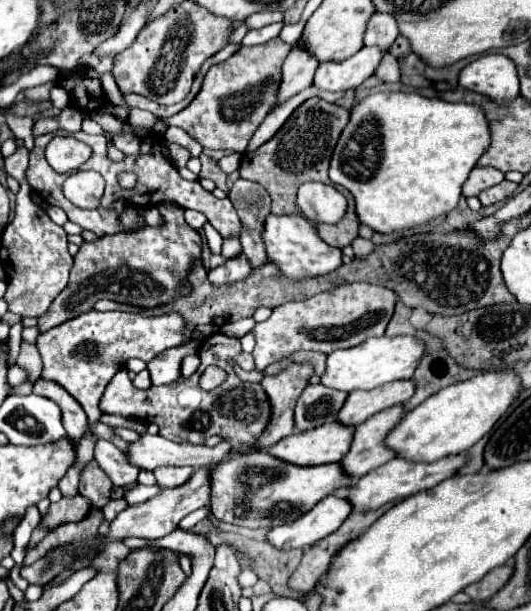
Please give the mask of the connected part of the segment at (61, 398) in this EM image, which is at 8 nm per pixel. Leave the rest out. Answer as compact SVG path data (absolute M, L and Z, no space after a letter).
M37 380L33 384L33 394L41 394L45 398L51 398L53 402L59 404L61 412L63 412L63 426L67 430L67 438L73 442L79 442L85 432L89 430L89 422L85 412L81 410L81 406L69 396L67 390L59 388L55 382L45 382L45 380Z

